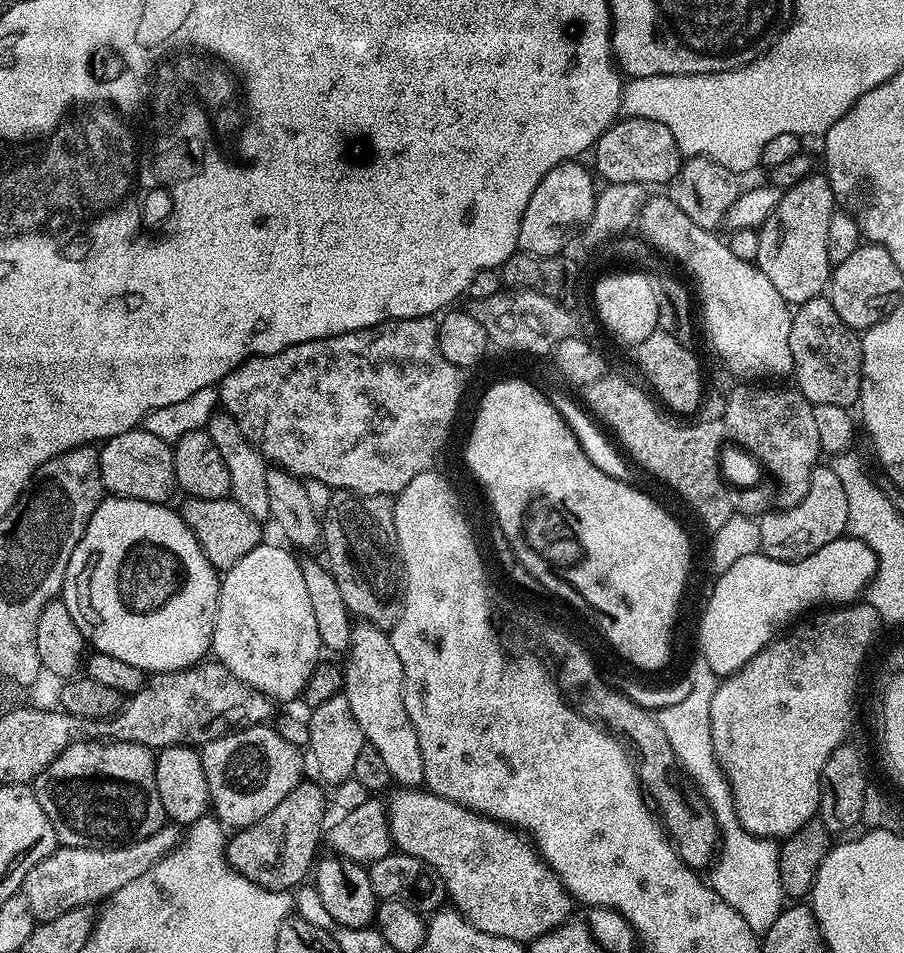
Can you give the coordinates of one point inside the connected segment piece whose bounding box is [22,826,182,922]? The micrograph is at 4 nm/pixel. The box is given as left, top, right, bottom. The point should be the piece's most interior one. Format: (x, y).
(69, 877)

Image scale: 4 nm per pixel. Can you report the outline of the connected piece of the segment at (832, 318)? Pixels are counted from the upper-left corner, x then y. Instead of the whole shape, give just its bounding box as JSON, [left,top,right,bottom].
[790,295,862,409]

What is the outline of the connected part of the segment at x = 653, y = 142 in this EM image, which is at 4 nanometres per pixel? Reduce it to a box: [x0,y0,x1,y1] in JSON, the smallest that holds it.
[594,118,682,186]

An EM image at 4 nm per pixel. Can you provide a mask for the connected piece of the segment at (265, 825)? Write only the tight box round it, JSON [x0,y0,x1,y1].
[226,779,326,892]

